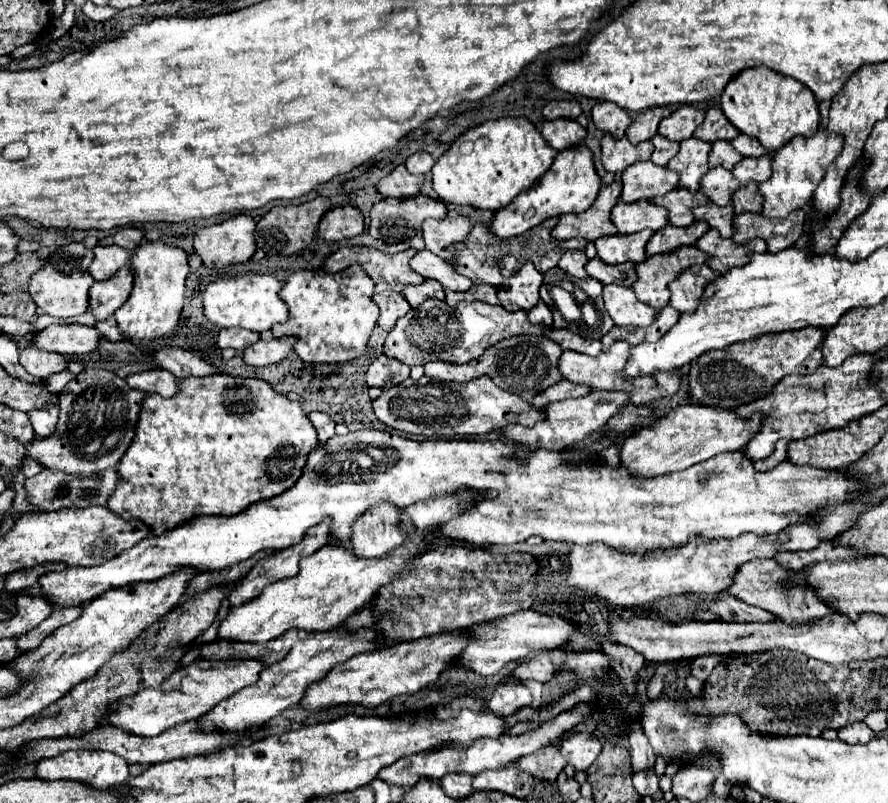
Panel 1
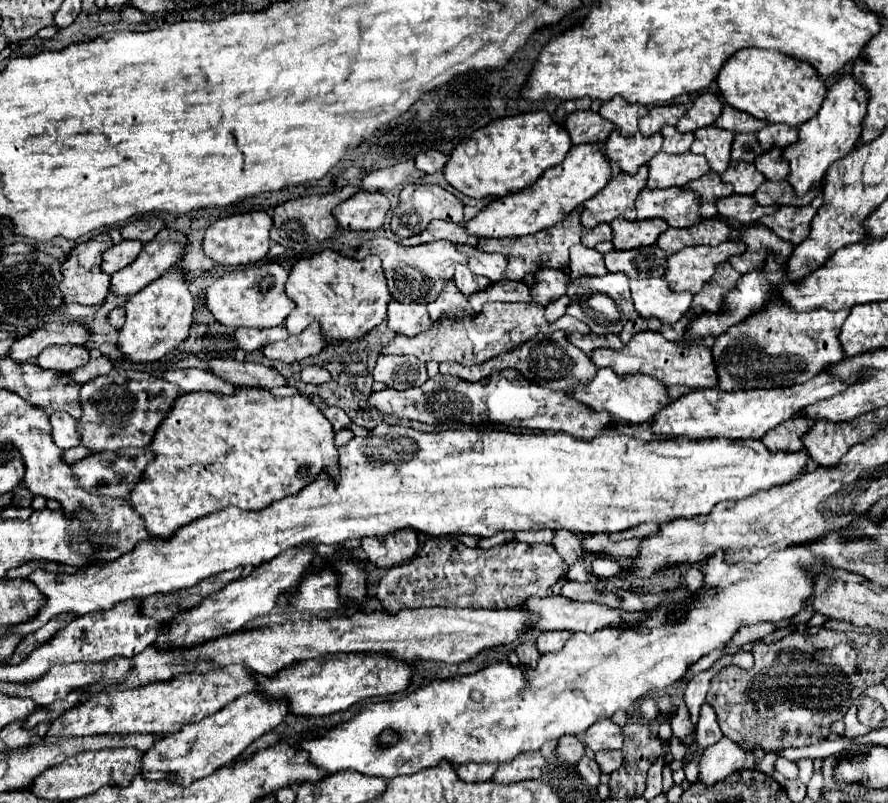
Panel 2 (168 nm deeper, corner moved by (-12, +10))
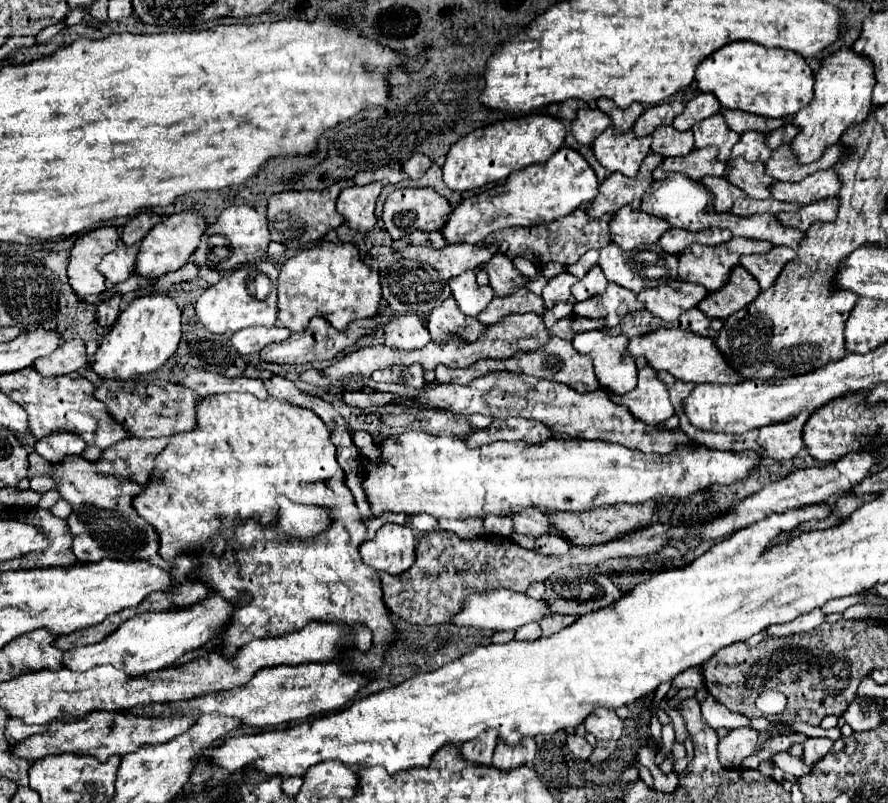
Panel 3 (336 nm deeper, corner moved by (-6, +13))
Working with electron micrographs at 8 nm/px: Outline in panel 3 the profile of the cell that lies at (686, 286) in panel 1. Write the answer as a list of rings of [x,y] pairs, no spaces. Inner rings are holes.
[[[738,266],[738,270],[734,270],[734,278],[730,278],[730,282],[726,286],[722,286],[722,290],[710,292],[710,298],[706,298],[706,302],[702,302],[702,306],[698,306],[708,318],[728,318],[730,314],[746,308],[760,292],[760,284],[756,278],[752,278],[752,274]]]

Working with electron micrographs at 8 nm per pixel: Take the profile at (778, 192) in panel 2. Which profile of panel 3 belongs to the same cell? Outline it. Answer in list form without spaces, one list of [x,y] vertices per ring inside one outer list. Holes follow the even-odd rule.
[[[818,170],[800,182],[776,182],[772,186],[772,196],[782,202],[794,202],[800,206],[838,196],[840,178],[834,170]]]

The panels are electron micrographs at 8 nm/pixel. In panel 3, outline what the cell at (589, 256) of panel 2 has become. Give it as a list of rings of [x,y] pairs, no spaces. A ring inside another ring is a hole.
[[[596,266],[596,268],[592,268],[580,282],[576,282],[576,284],[572,286],[572,296],[574,296],[578,302],[582,302],[582,300],[588,300],[588,298],[594,298],[594,296],[604,294],[606,286],[608,286],[608,282],[606,282],[606,278],[604,278],[604,274],[602,274],[602,268]]]

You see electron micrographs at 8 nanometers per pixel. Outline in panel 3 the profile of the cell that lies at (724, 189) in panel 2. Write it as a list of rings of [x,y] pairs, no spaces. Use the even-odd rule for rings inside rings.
[[[706,176],[702,184],[714,194],[714,208],[718,212],[730,212],[730,206],[734,204],[734,200],[742,198],[742,190],[738,190],[738,186],[730,184],[726,178]]]

